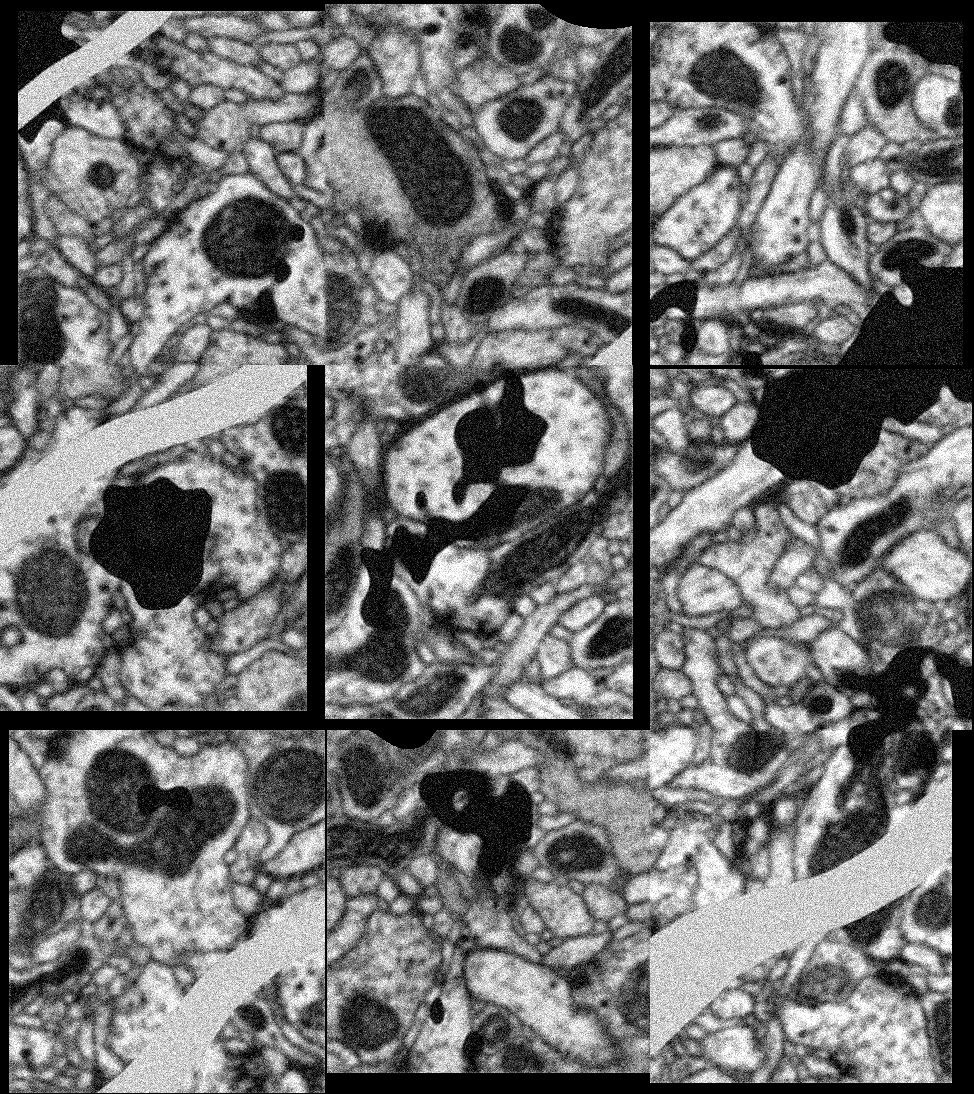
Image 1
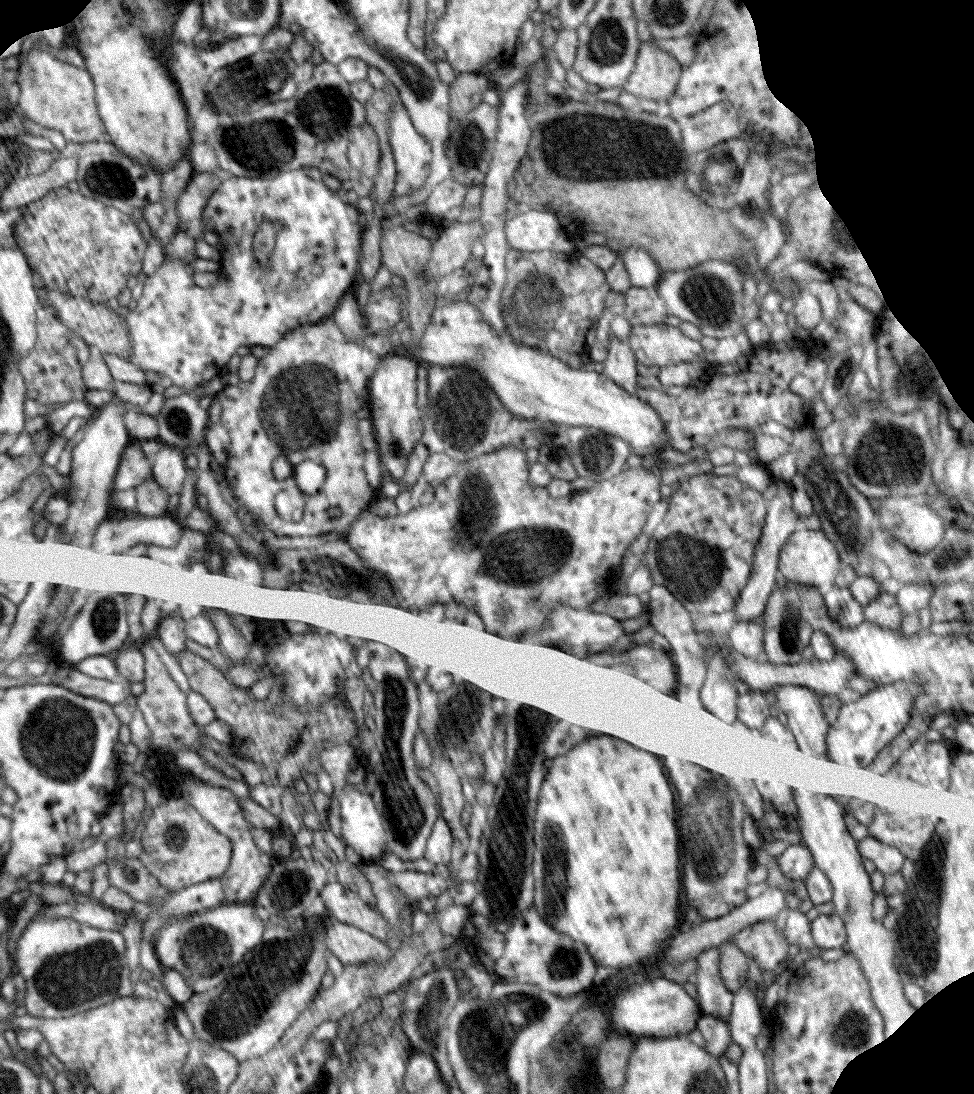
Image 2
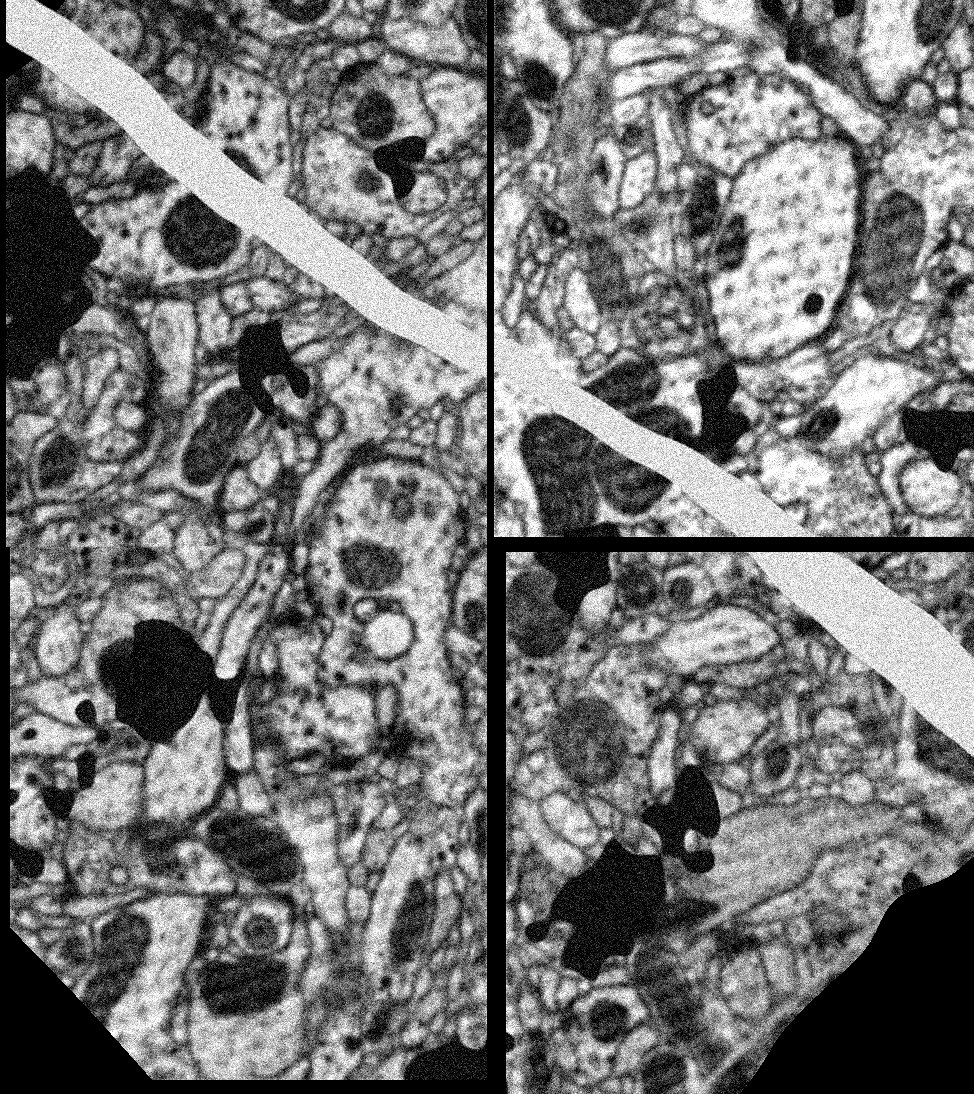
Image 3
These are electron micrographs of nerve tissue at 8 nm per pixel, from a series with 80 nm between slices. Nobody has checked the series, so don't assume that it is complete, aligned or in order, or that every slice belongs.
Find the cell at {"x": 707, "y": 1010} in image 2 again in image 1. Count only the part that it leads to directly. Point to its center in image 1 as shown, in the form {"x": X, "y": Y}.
{"x": 404, "y": 383}

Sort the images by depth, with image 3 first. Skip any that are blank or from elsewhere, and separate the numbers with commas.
3, 1, 2

